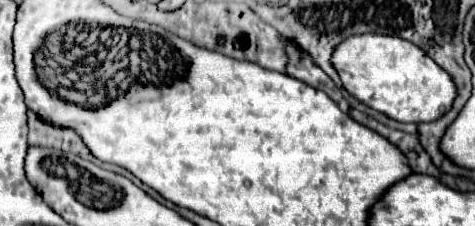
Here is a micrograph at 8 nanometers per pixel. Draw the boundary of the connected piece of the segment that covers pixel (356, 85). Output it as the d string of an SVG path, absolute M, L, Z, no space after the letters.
M352 35L336 45L332 53L332 65L338 71L342 87L366 107L384 113L386 117L400 123L428 123L442 117L456 97L456 85L452 77L438 67L420 47L408 43L396 35Z

